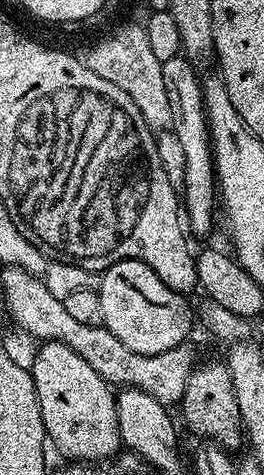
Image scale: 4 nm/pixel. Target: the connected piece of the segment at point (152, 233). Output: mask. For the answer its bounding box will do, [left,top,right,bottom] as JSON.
[63,179,197,294]

